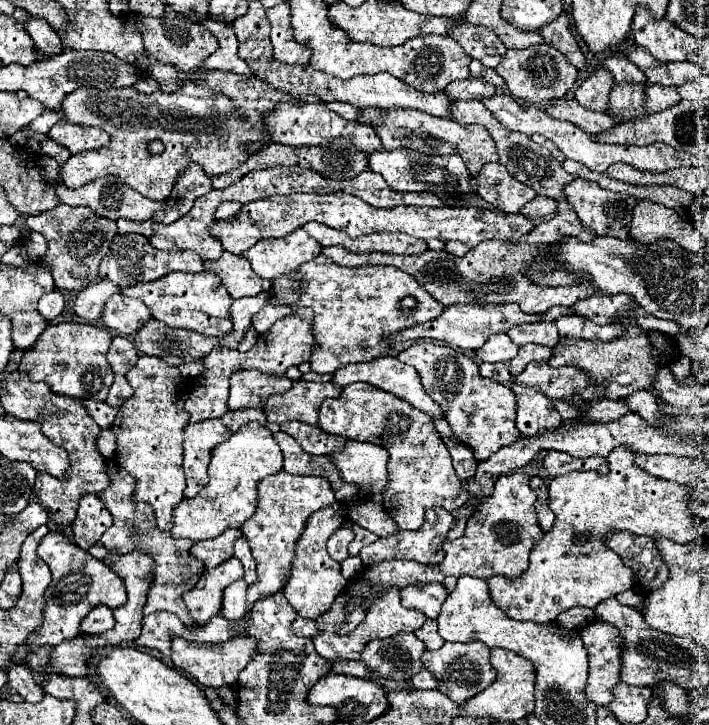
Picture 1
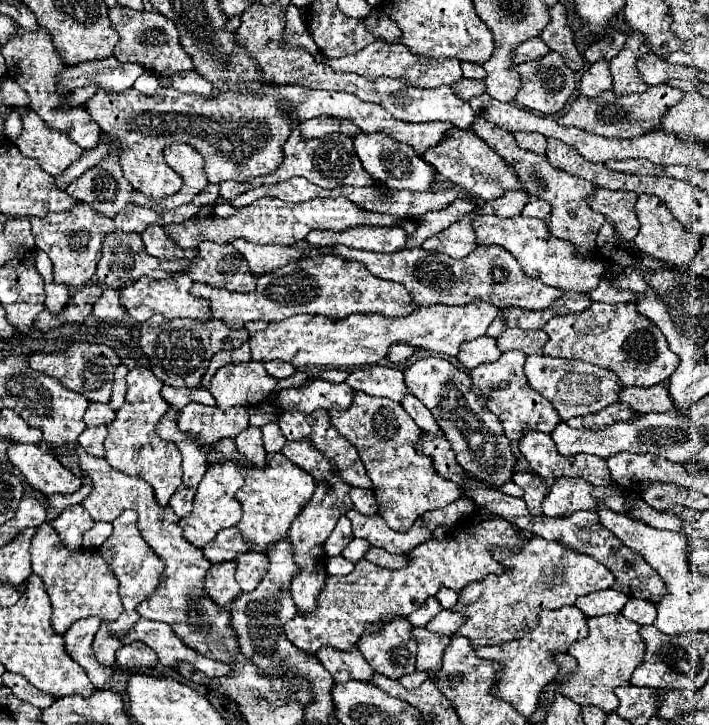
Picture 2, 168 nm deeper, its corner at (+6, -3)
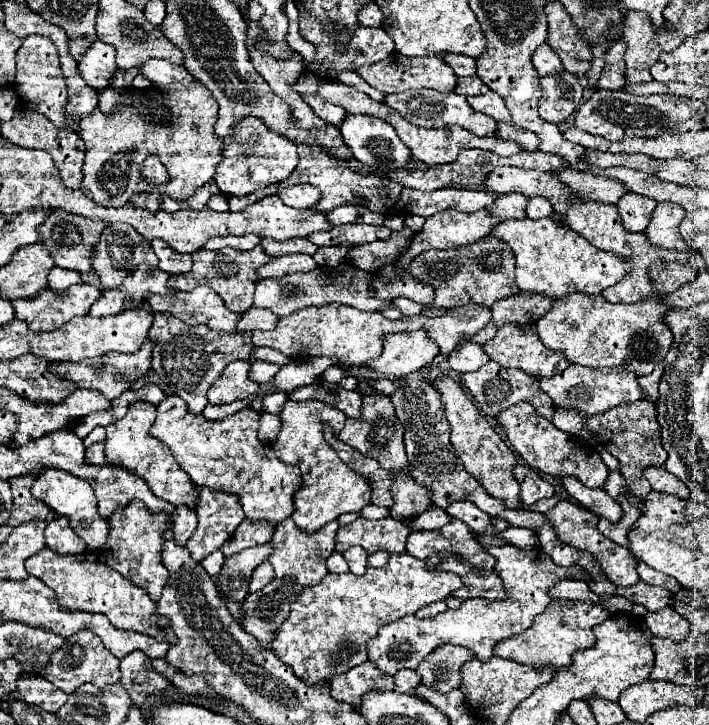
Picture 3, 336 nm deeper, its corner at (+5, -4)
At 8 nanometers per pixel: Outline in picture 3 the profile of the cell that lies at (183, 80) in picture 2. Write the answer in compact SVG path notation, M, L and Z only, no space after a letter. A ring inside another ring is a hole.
M191 81L191 85L183 85L183 83L171 83L165 87L153 87L149 93L145 93L147 97L155 97L163 107L167 107L171 111L171 123L167 127L163 125L151 125L149 119L145 119L143 113L133 111L129 105L125 105L123 109L119 109L113 117L107 117L105 113L101 113L99 109L95 109L95 113L91 113L91 117L83 119L83 125L79 125L79 135L85 141L85 165L83 165L83 185L81 191L95 201L97 205L127 205L129 199L135 193L155 193L155 187L149 185L141 175L139 175L139 165L143 163L143 159L149 153L155 153L161 157L161 163L171 171L169 177L171 181L165 185L165 193L169 193L171 199L177 201L187 201L195 189L199 189L201 185L205 185L207 181L213 179L215 173L215 165L221 161L221 151L223 151L223 141L213 133L213 125L217 121L217 105L215 99L211 97L211 91L207 87L203 87L201 81Z

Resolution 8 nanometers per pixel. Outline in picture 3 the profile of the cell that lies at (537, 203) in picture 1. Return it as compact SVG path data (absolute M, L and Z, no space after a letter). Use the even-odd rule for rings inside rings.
M533 197L533 199L529 199L529 205L527 205L527 217L531 217L531 219L553 217L553 205L543 197Z

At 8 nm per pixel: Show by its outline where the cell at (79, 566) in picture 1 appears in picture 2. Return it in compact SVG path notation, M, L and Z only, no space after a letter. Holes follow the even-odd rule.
M44 522L32 544L30 544L30 564L34 574L44 582L46 592L52 602L52 626L58 634L64 634L76 620L98 616L102 620L118 620L122 614L120 596L118 596L118 580L114 578L114 572L106 564L106 560L100 556L98 550L68 550L60 540L54 528L50 528L48 522Z

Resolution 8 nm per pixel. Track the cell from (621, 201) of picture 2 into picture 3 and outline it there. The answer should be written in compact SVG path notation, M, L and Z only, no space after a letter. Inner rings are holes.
M625 193L617 203L623 227L631 233L643 231L647 227L647 221L651 219L655 205L657 205L657 201L653 201L653 199L647 199L643 195L635 195L635 193Z

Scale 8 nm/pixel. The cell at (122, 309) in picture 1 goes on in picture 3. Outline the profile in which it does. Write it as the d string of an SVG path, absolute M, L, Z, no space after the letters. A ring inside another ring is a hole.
M111 289L101 293L101 297L91 305L89 315L107 317L107 315L117 315L121 309L123 309L123 293L119 289Z

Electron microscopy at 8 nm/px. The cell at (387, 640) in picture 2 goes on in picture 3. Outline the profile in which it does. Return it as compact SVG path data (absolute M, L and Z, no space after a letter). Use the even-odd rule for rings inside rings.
M513 545L501 547L483 547L489 555L496 559L495 571L503 581L507 597L503 601L487 601L487 599L467 599L457 609L447 609L433 619L417 619L415 615L407 615L393 623L387 623L379 629L377 637L367 643L369 659L387 675L395 675L399 669L417 669L417 665L439 645L463 645L471 649L477 659L489 661L493 657L495 643L509 639L531 627L535 615L543 613L551 601L549 589L563 579L587 581L587 573L579 567L559 567L541 553L541 549L517 549Z

